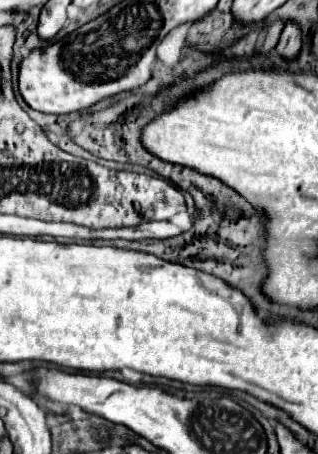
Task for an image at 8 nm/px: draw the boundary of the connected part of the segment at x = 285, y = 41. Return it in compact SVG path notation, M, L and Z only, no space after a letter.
M285 21L285 29L281 33L277 53L291 59L299 53L301 49L301 27L295 21Z

